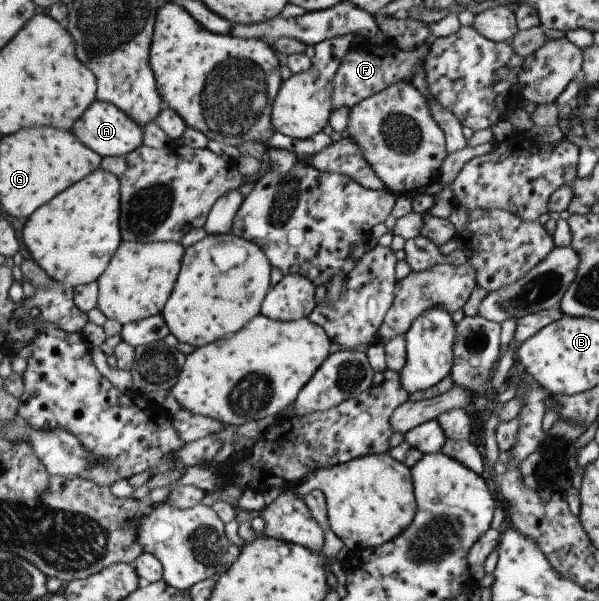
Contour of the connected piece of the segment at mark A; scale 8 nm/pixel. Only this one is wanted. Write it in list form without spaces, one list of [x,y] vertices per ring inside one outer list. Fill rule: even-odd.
[[[97,100],[76,123],[77,127],[73,127],[72,133],[102,159],[129,155],[143,143],[143,125],[113,103]]]

